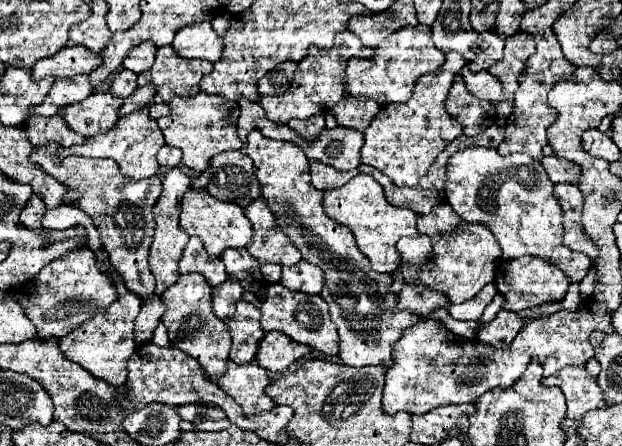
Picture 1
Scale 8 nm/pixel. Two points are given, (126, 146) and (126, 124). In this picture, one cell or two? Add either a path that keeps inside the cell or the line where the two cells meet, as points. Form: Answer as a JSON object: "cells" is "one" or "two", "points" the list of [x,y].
{"cells":"one","points":[[118,142]]}

